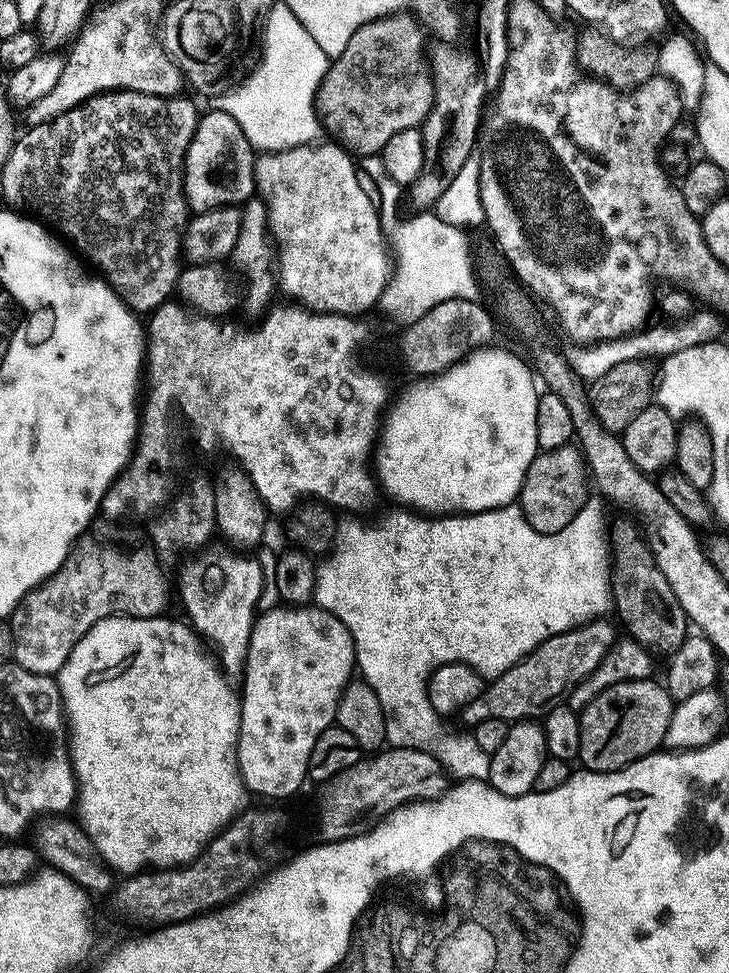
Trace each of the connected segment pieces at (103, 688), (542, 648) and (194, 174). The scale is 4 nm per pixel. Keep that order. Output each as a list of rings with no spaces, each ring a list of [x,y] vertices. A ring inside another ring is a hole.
[[[117,614],[106,617],[102,622],[98,622],[90,629],[84,637],[78,642],[78,646],[74,646],[74,650],[70,650],[70,658],[66,658],[66,662],[60,668],[58,673],[58,683],[60,685],[60,698],[64,715],[66,717],[66,728],[70,733],[70,751],[72,754],[72,770],[76,773],[76,786],[78,789],[78,809],[80,808],[80,817],[78,823],[84,829],[84,833],[90,838],[90,842],[96,848],[99,859],[105,860],[108,867],[117,873],[135,874],[145,870],[159,870],[162,868],[179,868],[182,864],[191,864],[201,852],[205,851],[207,840],[212,840],[221,835],[227,829],[233,820],[241,815],[240,807],[244,804],[244,796],[246,797],[246,789],[243,781],[240,779],[240,769],[236,767],[236,742],[238,739],[238,704],[237,701],[228,694],[228,688],[220,681],[221,673],[212,669],[212,664],[196,649],[194,632],[187,623],[179,624],[176,620],[162,620],[163,618],[144,619],[136,615]]]
[[[593,618],[568,632],[543,640],[529,656],[495,677],[489,688],[487,685],[478,698],[461,708],[459,719],[464,719],[468,726],[475,726],[478,722],[486,722],[486,718],[528,722],[543,717],[551,708],[567,701],[570,693],[606,658],[617,640],[616,628],[608,618]]]
[[[213,110],[196,121],[196,133],[184,159],[184,197],[188,199],[189,209],[199,214],[215,208],[231,208],[243,205],[253,199],[256,192],[256,158],[252,143],[242,134],[242,126],[230,118],[230,114]]]

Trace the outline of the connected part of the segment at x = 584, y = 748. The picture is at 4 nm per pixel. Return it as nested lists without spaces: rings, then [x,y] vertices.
[[[655,679],[631,680],[630,682],[618,682],[602,694],[598,694],[586,707],[579,709],[580,717],[580,754],[579,763],[590,772],[617,772],[627,764],[641,760],[644,756],[650,756],[663,745],[666,738],[666,730],[670,726],[670,718],[674,701],[663,683],[655,684]]]

